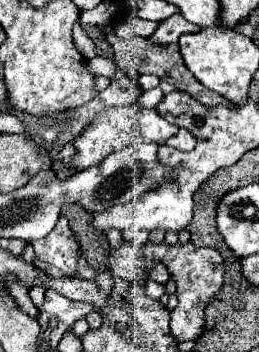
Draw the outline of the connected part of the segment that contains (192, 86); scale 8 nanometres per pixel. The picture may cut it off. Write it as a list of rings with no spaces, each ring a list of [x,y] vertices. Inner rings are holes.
[[[107,23],[107,25],[101,25],[103,31],[107,33],[107,41],[111,43],[113,51],[115,51],[115,63],[119,69],[125,69],[125,71],[131,71],[131,73],[151,73],[151,75],[157,75],[161,81],[167,81],[171,83],[177,91],[183,91],[187,95],[191,95],[193,99],[197,99],[199,103],[203,105],[233,105],[231,101],[225,101],[221,95],[213,93],[211,89],[203,87],[195,77],[193,73],[185,67],[183,63],[183,57],[179,53],[179,47],[177,45],[165,45],[163,49],[159,49],[157,45],[151,45],[147,39],[143,37],[137,37],[137,39],[119,39],[115,33],[113,33],[113,23]]]

